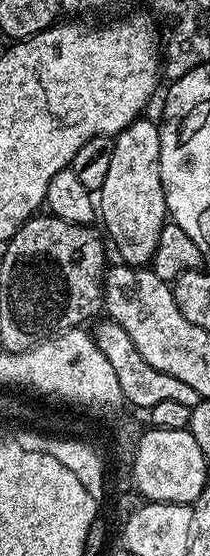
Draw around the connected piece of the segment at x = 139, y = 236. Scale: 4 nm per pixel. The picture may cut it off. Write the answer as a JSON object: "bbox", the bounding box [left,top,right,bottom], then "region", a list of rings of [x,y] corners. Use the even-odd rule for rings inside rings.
{"bbox":[100,117,168,268],"region":[[[149,117],[138,118],[128,128],[124,128],[114,138],[112,160],[108,163],[108,177],[100,191],[100,222],[106,225],[104,234],[118,249],[123,263],[139,268],[149,267],[152,256],[156,252],[156,244],[160,241],[160,232],[168,220],[166,197],[160,180],[160,126],[157,121],[149,122]]]}

